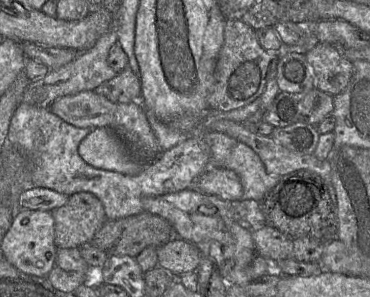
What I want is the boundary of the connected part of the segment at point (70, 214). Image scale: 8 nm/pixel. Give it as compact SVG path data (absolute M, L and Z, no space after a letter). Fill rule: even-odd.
M90 192L74 193L63 206L50 212L54 218L54 241L58 248L80 248L90 244L96 232L107 220L102 202Z

